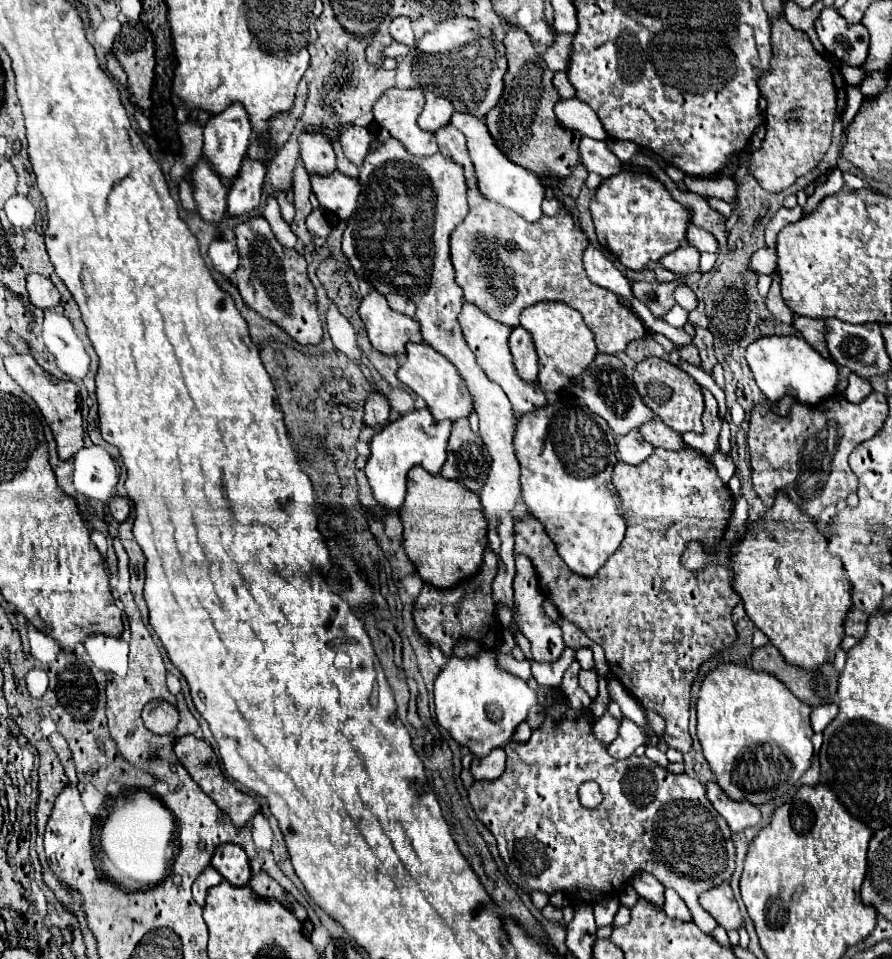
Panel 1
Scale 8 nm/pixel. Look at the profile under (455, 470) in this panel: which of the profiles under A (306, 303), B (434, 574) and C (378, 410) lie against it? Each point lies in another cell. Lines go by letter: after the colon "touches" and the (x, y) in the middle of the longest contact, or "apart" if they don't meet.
A: apart
B: touches (459, 481)
C: apart

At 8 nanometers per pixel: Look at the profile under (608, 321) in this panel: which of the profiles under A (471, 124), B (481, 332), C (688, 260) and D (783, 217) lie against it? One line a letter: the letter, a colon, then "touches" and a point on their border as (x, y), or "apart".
A: touches (478, 185)
B: touches (487, 314)
C: apart
D: apart

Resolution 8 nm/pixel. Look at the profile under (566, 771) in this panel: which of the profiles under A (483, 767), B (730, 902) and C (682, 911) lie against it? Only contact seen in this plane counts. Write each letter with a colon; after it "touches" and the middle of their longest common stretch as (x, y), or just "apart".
A: touches (503, 770)
B: touches (704, 907)
C: touches (683, 901)

